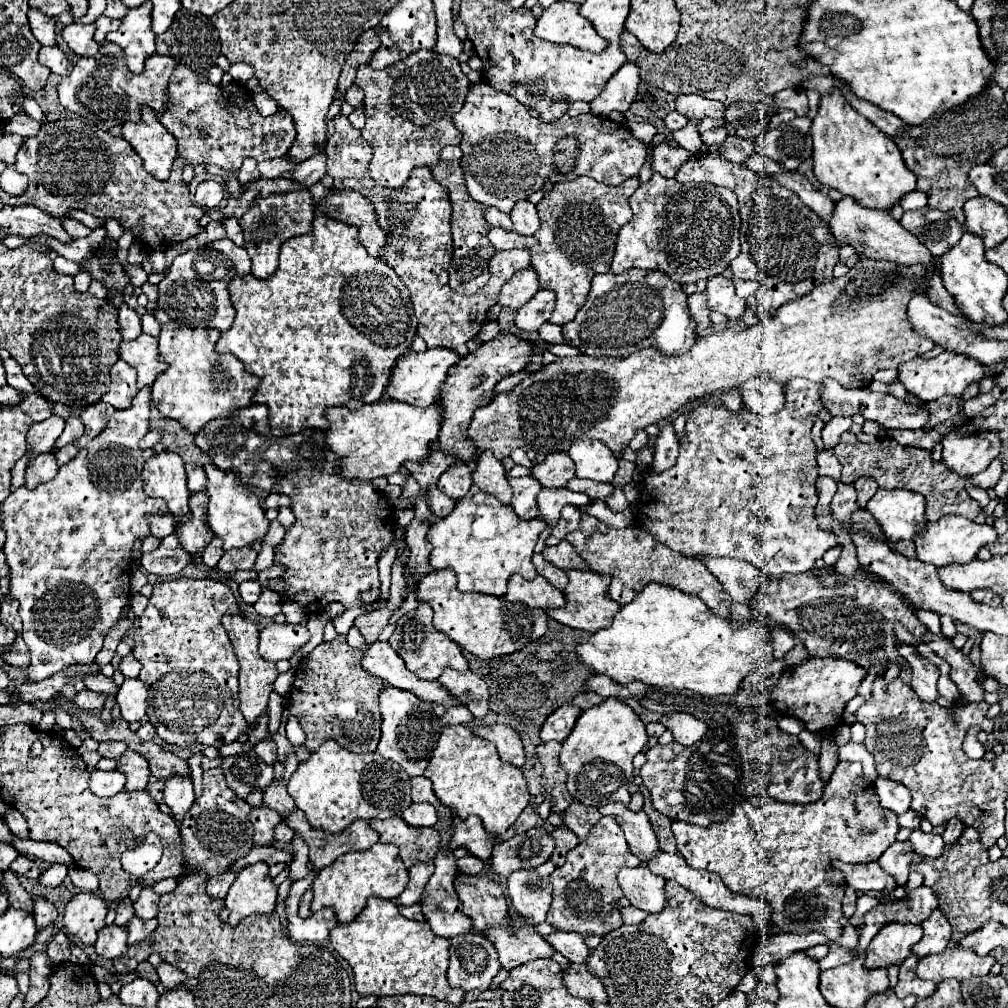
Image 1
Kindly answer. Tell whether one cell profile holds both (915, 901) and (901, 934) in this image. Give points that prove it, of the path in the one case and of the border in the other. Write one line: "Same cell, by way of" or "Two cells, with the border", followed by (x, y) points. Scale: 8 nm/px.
Two cells, with the border (865, 954), (870, 941), (872, 941), (876, 933), (884, 925), (892, 923), (921, 925)

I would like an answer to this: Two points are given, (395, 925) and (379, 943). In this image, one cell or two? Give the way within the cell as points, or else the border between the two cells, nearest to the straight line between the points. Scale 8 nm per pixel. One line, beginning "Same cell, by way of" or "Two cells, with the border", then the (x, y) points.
Same cell, by way of (380, 943)

